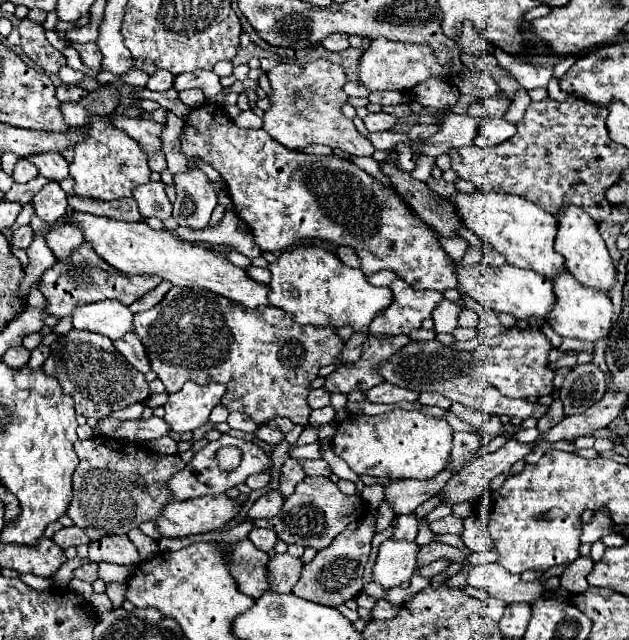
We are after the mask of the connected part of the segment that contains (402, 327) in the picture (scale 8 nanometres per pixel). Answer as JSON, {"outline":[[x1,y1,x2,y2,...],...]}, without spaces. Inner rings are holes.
{"outline":[[382,271,382,273,376,273,368,279,372,285,388,285,394,293,394,301,388,309,384,309,382,315,378,315,370,327,370,333,372,335,378,335,380,339,382,337,392,337,392,335,410,335,412,329,420,329,422,321,428,319,432,315,432,311,438,307,438,303,444,299,442,293,438,291,414,291,406,281,402,281,400,277,392,275,390,271]]}

